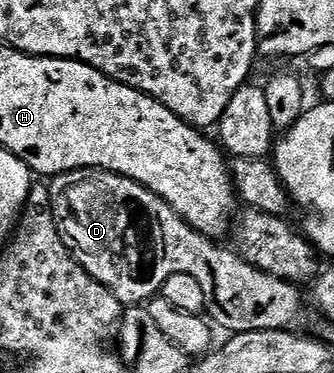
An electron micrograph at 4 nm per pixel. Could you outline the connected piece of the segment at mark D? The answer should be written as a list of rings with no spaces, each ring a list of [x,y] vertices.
[[[85,169],[82,171],[68,171],[64,175],[55,176],[51,180],[50,190],[52,193],[52,212],[56,218],[56,222],[60,224],[60,236],[64,239],[64,244],[68,246],[68,250],[71,251],[73,257],[76,258],[76,264],[87,275],[94,277],[94,281],[102,284],[121,305],[147,304],[153,297],[159,296],[162,285],[166,285],[166,281],[170,281],[170,277],[174,277],[174,273],[190,273],[190,277],[194,277],[197,279],[198,285],[202,285],[202,293],[206,293],[204,310],[207,318],[217,328],[219,328],[218,326],[225,327],[228,333],[241,335],[242,333],[250,333],[251,331],[287,331],[295,328],[293,326],[299,321],[301,288],[297,284],[287,283],[278,277],[267,275],[265,271],[259,271],[257,267],[251,267],[245,259],[240,258],[235,250],[223,251],[220,245],[217,245],[213,240],[207,239],[199,231],[193,230],[183,219],[178,218],[164,199],[159,199],[153,191],[146,189],[141,183],[136,183],[132,179],[126,178],[125,175],[115,175],[112,171]]]

